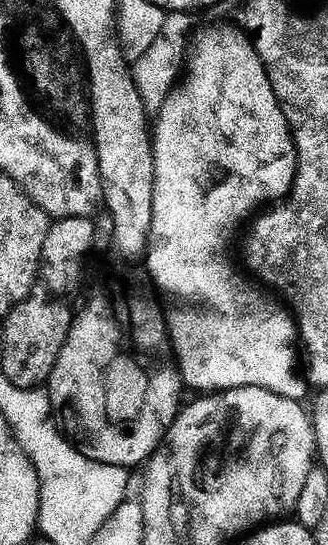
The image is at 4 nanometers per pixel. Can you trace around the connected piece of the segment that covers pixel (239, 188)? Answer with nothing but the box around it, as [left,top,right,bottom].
[149,24,309,401]

